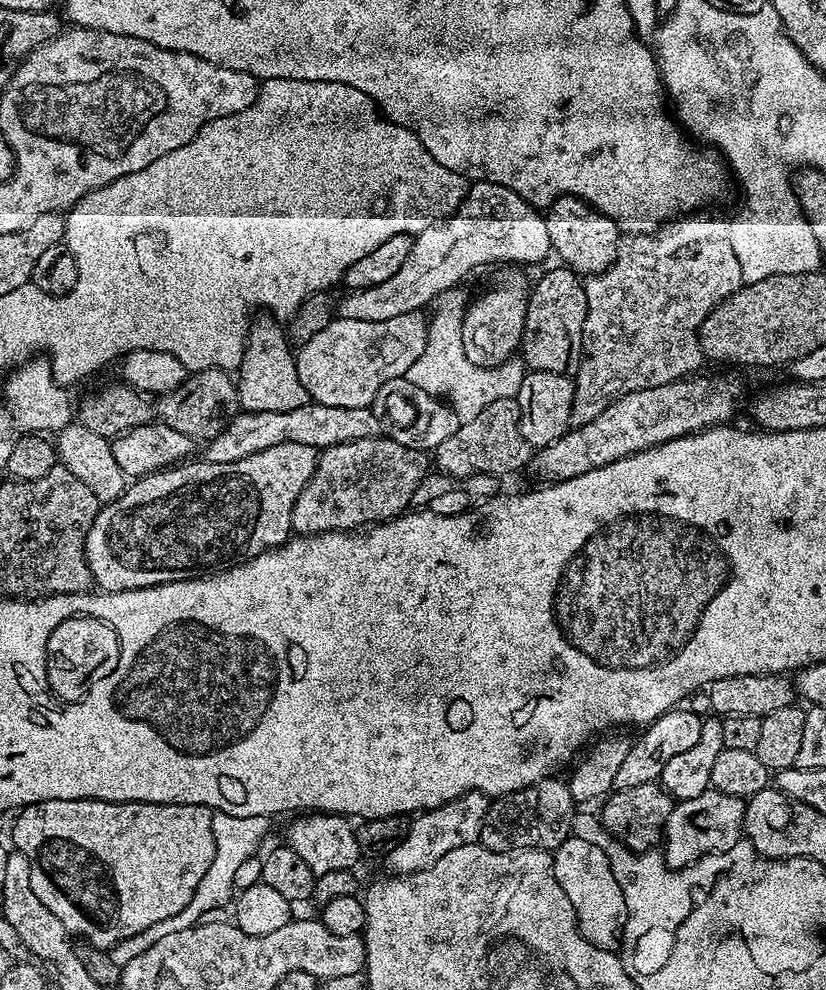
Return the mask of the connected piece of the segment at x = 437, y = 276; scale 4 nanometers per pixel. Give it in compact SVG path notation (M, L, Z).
M478 180L465 191L464 201L452 215L444 220L437 220L426 230L415 233L410 255L395 272L394 278L378 282L378 286L347 291L344 294L346 296L339 297L336 314L341 320L354 318L354 322L384 320L385 317L396 316L397 313L408 313L409 310L430 305L432 298L453 291L463 276L470 275L475 268L480 268L483 264L540 264L547 256L552 255L550 233L546 231L541 209L528 204L526 198L514 194L514 190L506 186L498 186L489 180Z

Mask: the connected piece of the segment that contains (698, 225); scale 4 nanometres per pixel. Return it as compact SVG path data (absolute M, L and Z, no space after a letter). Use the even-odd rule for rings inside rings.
M684 214L679 218L673 218L660 225L654 232L642 232L639 234L628 234L621 239L618 246L616 261L596 276L589 276L584 280L584 293L586 294L586 322L582 330L582 346L584 355L580 357L580 368L574 377L576 390L574 392L574 406L570 410L572 428L586 426L610 406L618 398L630 394L634 390L646 390L650 386L666 386L675 380L683 380L701 371L700 363L705 363L704 351L700 348L700 327L702 322L714 309L716 309L727 296L734 294L744 284L742 278L742 266L738 266L738 258L734 254L730 242L730 223L720 216L704 216L708 214Z

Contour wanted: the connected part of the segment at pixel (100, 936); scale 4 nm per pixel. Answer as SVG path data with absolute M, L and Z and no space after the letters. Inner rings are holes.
M47 800L31 804L19 809L15 813L16 821L12 824L12 840L15 851L26 854L30 862L30 886L34 886L34 894L62 926L76 938L83 938L96 948L109 949L116 945L118 940L125 940L128 936L146 930L146 926L154 926L154 922L162 922L162 918L170 918L170 914L178 914L182 906L194 898L194 890L198 890L198 882L202 882L202 874L210 870L210 862L214 862L216 853L216 839L212 822L214 813L212 809L201 804L155 804L141 800Z

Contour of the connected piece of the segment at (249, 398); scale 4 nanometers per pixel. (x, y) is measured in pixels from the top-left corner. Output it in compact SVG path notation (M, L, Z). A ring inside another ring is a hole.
M256 314L249 319L244 353L235 382L240 406L245 412L274 414L281 410L298 410L298 406L310 403L306 386L302 386L302 378L298 378L293 345L281 323L271 314Z

